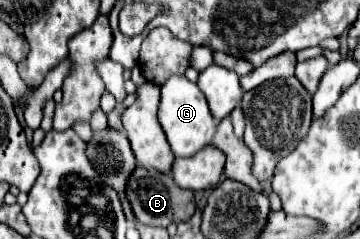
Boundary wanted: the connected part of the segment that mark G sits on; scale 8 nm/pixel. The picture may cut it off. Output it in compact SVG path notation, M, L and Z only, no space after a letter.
M172 76L164 82L164 86L160 86L160 92L162 94L160 94L158 120L170 142L172 152L176 156L194 156L200 148L212 144L218 122L214 120L202 90L194 82L190 82L186 76Z

